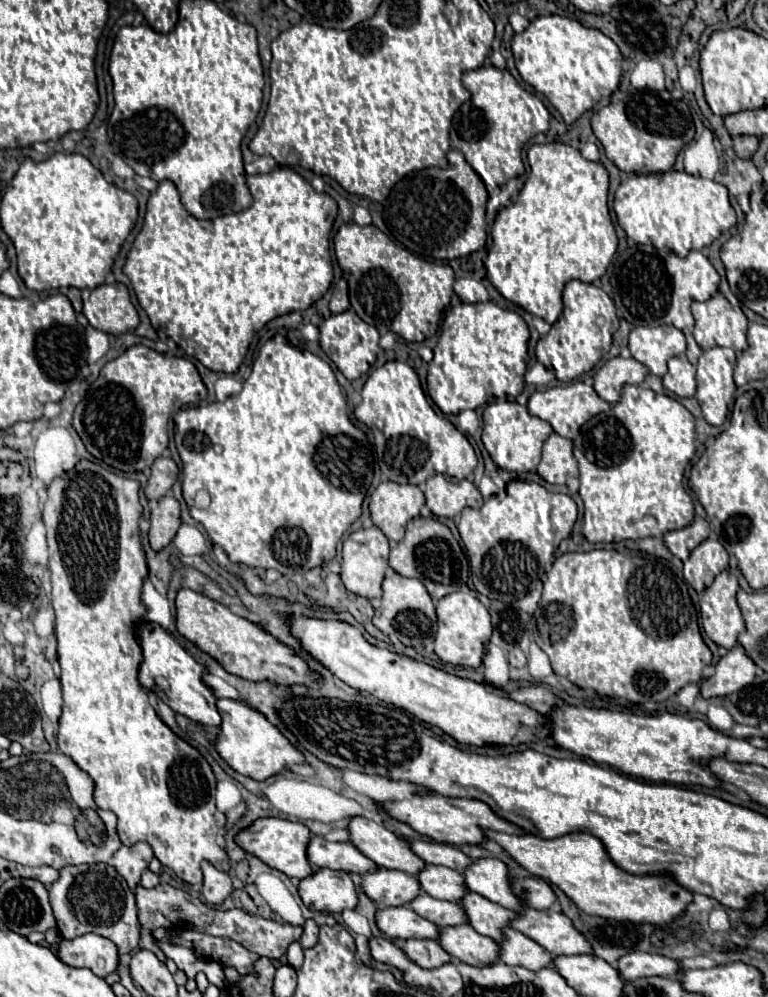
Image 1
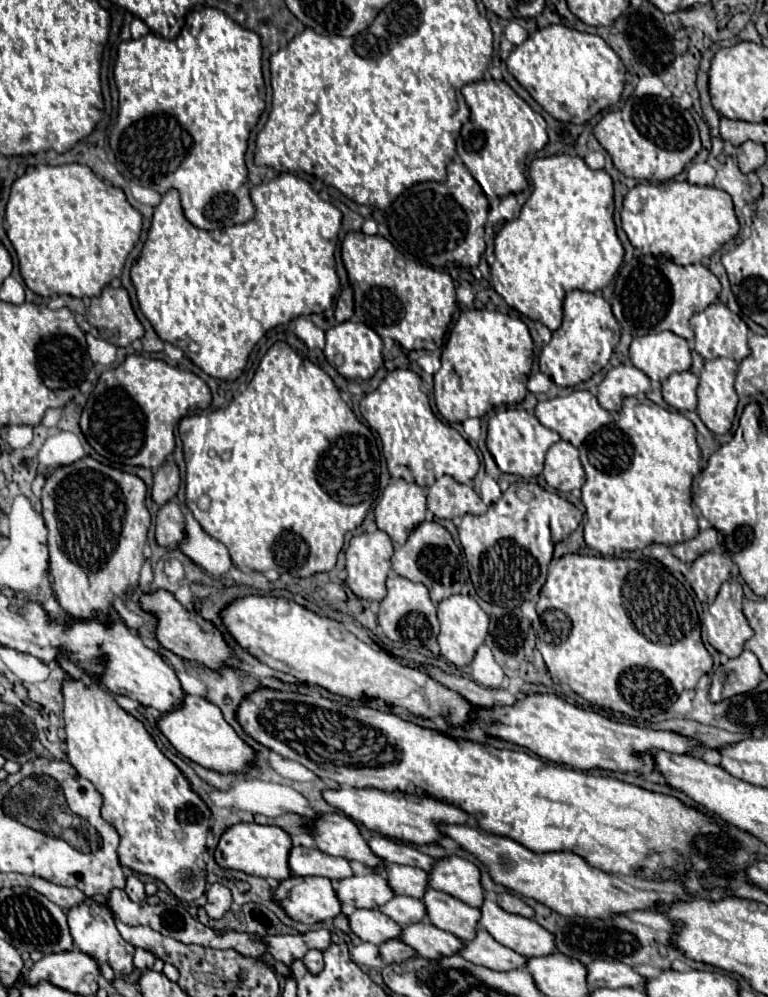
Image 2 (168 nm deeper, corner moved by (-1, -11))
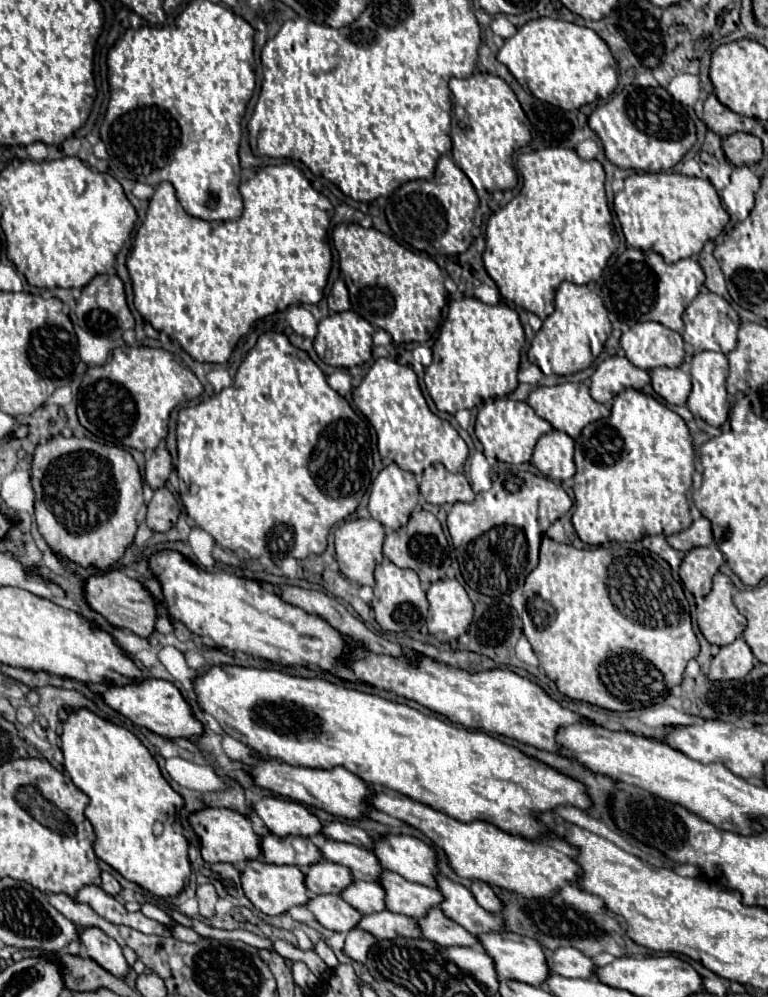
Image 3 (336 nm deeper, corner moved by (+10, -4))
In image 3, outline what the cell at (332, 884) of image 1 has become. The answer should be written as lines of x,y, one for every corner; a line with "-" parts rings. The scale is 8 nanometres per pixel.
252,859
242,871
242,889
246,897
266,915
282,915
290,907
306,905
310,901
310,893
306,893
306,875
294,865
270,865
266,861

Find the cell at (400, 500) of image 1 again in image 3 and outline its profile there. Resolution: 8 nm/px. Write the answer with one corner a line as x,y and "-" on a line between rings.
396,463
386,465
370,491
370,517
380,521
384,529
394,531
406,525
419,504
419,485
412,473
402,471

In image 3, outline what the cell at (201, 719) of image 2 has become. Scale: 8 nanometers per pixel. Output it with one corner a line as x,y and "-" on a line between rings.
148,677
142,683
134,683
134,685
126,685
126,687
110,685
110,689
104,693
104,701
112,709
116,709
124,717
128,717
132,723
146,727
146,729
158,733
160,737
192,739
192,737
200,737
204,733
204,725
194,717
192,707
186,701
186,697
182,695
182,691
164,679

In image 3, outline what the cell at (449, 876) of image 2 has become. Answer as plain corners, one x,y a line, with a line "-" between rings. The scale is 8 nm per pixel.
386,835
374,841
374,853
384,869
438,889
438,853
424,841
410,835

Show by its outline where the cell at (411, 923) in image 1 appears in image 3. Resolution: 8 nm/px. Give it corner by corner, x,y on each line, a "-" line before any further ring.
340,895
312,897
306,907
326,929
332,931
348,933
350,929
358,927
358,921
362,919
362,913
358,913
358,909
354,909
350,903
342,901

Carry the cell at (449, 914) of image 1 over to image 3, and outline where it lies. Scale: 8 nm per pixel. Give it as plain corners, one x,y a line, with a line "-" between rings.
354,881
354,885
342,891
342,899
364,915
386,911
386,893
382,893
382,885
378,883

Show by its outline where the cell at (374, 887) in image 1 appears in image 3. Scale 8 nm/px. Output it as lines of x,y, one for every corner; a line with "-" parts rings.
326,859
310,865
306,875
306,887
310,895
340,895
350,881
354,881
354,877
350,877
350,869
344,865
334,865

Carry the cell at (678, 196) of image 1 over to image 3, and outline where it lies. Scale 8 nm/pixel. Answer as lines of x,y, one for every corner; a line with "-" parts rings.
636,173
626,177
624,187
614,197
614,213
632,247
656,251
666,263
700,253
704,243
716,239
730,221
708,179
680,173

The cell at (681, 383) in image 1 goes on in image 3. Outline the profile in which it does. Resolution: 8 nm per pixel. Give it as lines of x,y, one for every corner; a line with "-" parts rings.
656,367
650,371
654,391
670,405
686,405
690,393
690,375
680,367

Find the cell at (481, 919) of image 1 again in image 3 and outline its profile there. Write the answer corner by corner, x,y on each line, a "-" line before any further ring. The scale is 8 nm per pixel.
384,871
380,883
386,889
386,907
392,913
402,913
418,919
422,913
426,913
426,909
442,903
442,893
436,889
420,883
410,883
392,871

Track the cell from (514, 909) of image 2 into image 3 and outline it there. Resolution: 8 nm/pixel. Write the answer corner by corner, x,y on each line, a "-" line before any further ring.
474,881
472,885
472,893
476,897
476,901
490,913
500,913
502,911
502,901
500,897
492,891
492,887
484,881

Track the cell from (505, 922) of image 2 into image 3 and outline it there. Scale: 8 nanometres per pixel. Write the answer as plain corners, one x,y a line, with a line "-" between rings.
436,877
440,885
440,893
444,895
444,901
440,909
446,917
468,929
470,933
490,933
490,929
506,929
506,923
500,915
494,915
486,909
482,909
476,901
476,897
460,883
450,881
448,877

